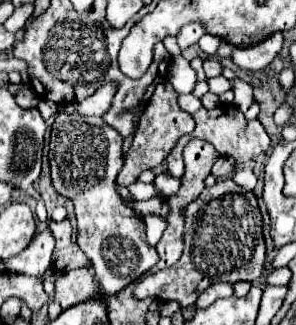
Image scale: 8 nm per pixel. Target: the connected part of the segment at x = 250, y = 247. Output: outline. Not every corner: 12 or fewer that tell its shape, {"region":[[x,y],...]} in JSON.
{"region":[[219,179],[187,205],[183,257],[137,299],[195,305],[265,271],[253,191]]}

